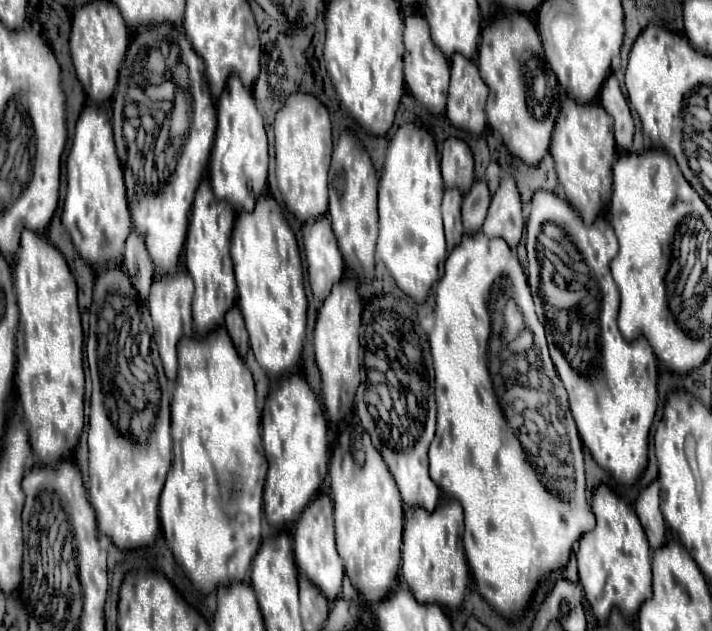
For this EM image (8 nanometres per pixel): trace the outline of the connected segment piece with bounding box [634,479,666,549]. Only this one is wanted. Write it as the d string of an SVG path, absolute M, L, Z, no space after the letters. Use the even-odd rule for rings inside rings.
M656 479L646 489L640 491L634 509L642 521L650 547L652 549L660 547L666 541L666 523L660 511L660 485Z

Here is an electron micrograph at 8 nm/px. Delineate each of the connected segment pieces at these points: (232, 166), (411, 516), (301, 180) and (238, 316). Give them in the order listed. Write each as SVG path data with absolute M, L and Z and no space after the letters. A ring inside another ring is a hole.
M232 75L218 97L218 129L216 141L210 155L210 181L216 199L228 201L232 207L252 209L254 195L262 195L266 189L266 173L268 173L268 135L264 127L264 119L256 107L252 89L244 87L238 75ZM248 183L252 183L254 195L248 191Z
M448 499L434 511L406 507L400 573L420 603L438 603L446 609L462 603L468 585L468 563L462 547L462 507L458 507L458 503Z
M292 93L274 119L276 179L286 207L304 223L328 209L328 169L332 155L332 127L326 107L310 93Z
M238 303L226 313L224 317L224 325L238 349L238 353L242 357L246 357L246 351L248 351L248 335L246 335L246 325L244 325L244 319L242 319L242 313L240 313L240 307Z

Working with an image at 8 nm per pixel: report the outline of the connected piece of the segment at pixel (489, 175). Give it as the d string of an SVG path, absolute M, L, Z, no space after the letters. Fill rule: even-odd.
M490 161L488 169L486 169L486 183L492 193L498 189L498 181L500 181L500 165L498 165L498 161Z

